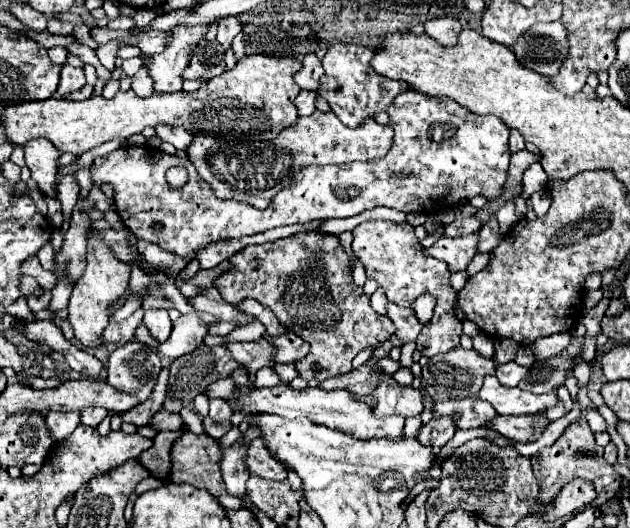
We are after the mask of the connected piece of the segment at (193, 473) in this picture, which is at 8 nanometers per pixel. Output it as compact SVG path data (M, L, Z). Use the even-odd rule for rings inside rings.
M184 427L184 429L182 429L182 435L174 441L174 445L172 445L172 449L170 449L172 469L170 469L168 481L172 481L172 483L188 483L188 485L206 489L206 491L210 491L210 495L216 497L216 501L218 501L222 507L226 507L226 509L238 509L238 507L242 507L242 505L240 505L240 499L230 497L228 491L224 489L222 471L220 471L220 457L222 457L222 451L220 451L216 439L212 439L208 433L194 435L188 427Z

